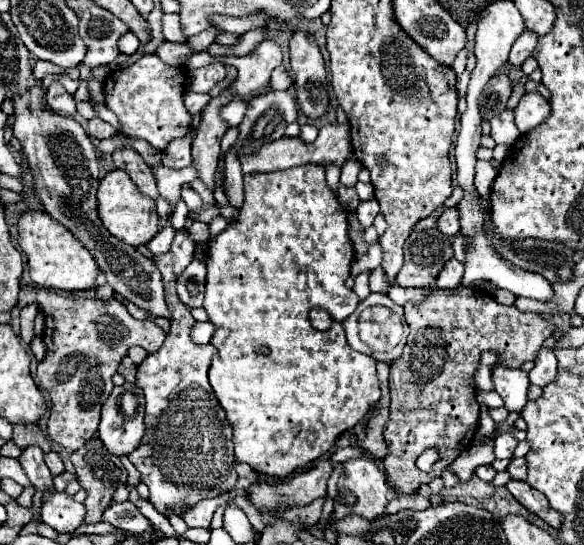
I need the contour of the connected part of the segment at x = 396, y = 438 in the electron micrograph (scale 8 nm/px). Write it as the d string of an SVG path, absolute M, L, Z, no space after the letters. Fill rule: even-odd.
M460 286L458 290L440 290L434 288L422 302L406 302L404 316L410 326L410 336L404 346L404 352L398 360L390 364L390 418L386 422L384 440L388 444L388 454L382 460L384 470L388 472L388 482L396 494L412 494L422 484L428 484L432 478L438 478L452 460L472 444L476 434L476 424L480 416L480 406L476 404L476 384L474 372L480 362L480 354L486 350L500 352L500 362L508 368L520 368L526 360L536 360L538 348L544 340L554 334L556 326L538 314L520 312L516 306L498 304L486 290ZM428 450L438 450L438 462L434 462L432 472L420 472L416 468L416 458Z

